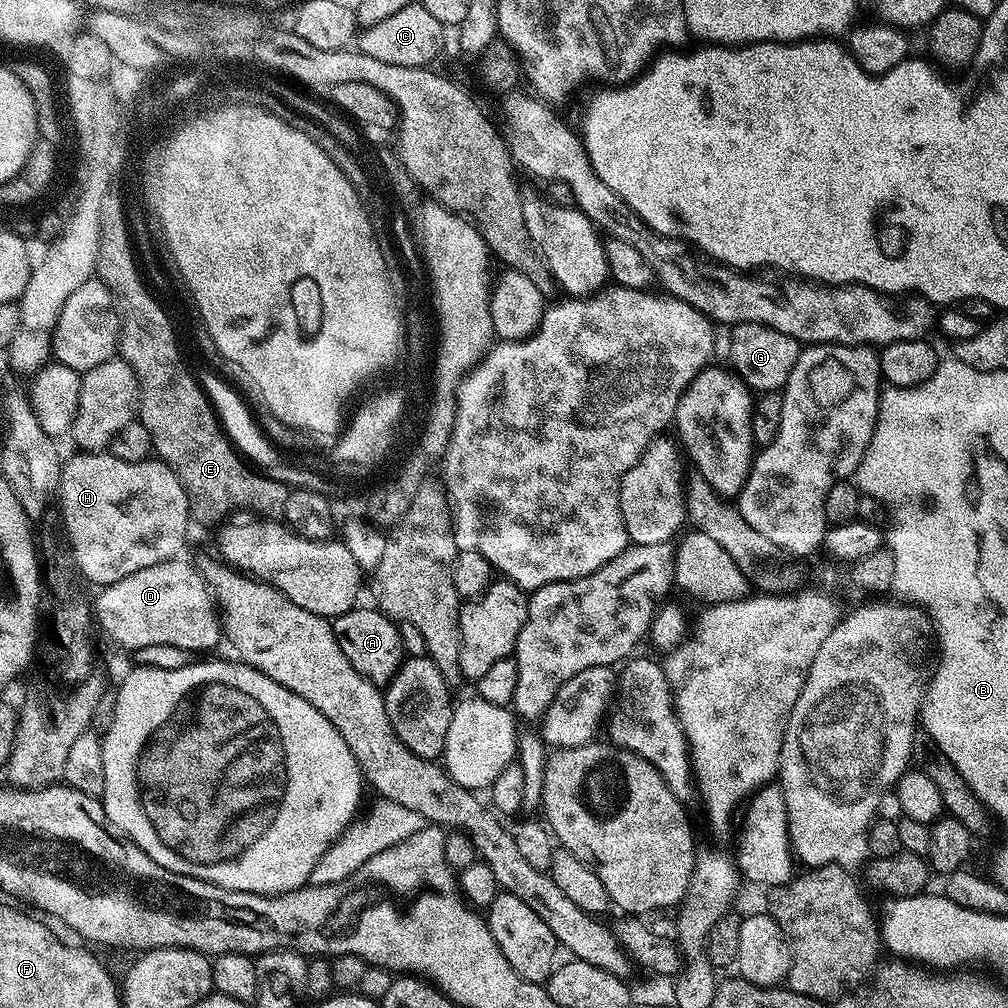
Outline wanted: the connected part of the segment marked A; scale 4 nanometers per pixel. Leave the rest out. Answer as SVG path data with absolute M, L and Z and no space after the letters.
M357 606L346 614L335 617L331 621L334 638L338 638L338 646L342 646L342 654L369 682L377 686L386 686L396 676L401 664L406 659L401 629L383 612L375 607Z

